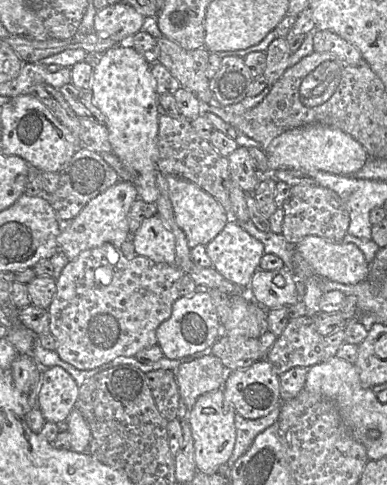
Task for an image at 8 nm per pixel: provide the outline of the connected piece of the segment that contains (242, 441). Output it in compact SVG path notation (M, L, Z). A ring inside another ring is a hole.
M276 407L269 414L258 419L246 419L240 414L235 413L236 440L233 452L225 464L231 468L234 462L248 450L255 437L276 423L279 412L280 407Z

